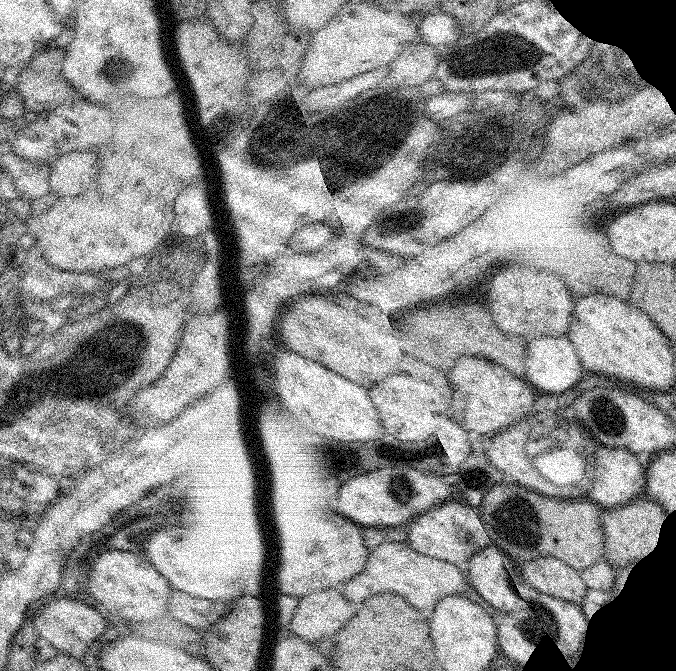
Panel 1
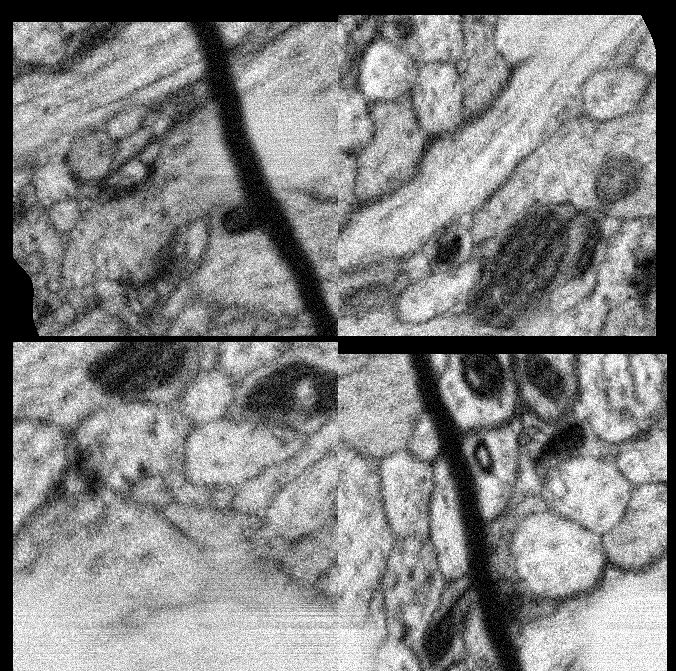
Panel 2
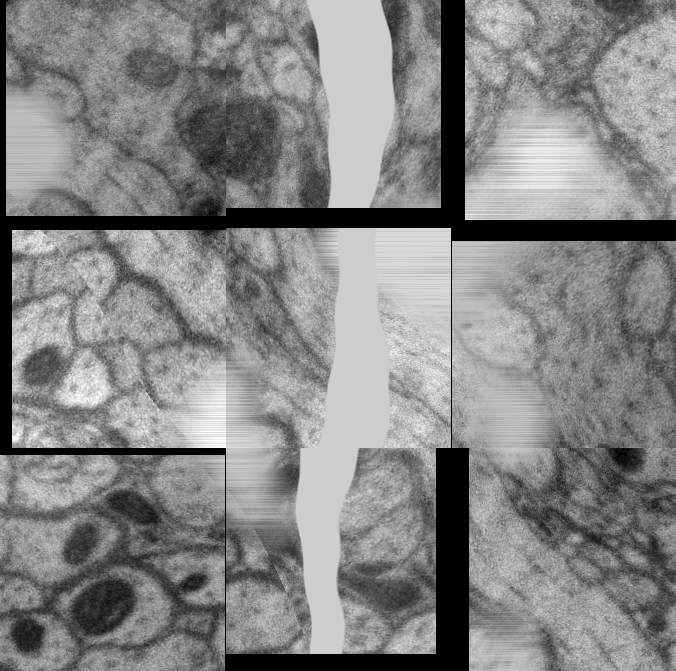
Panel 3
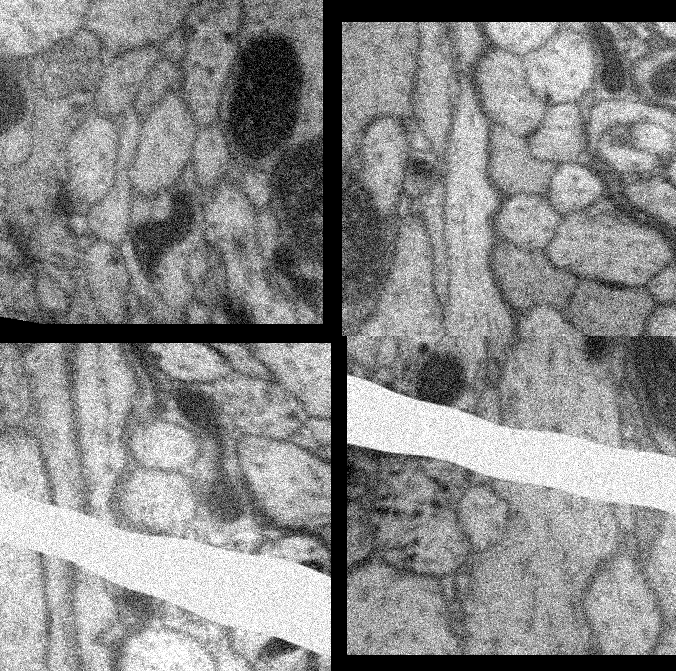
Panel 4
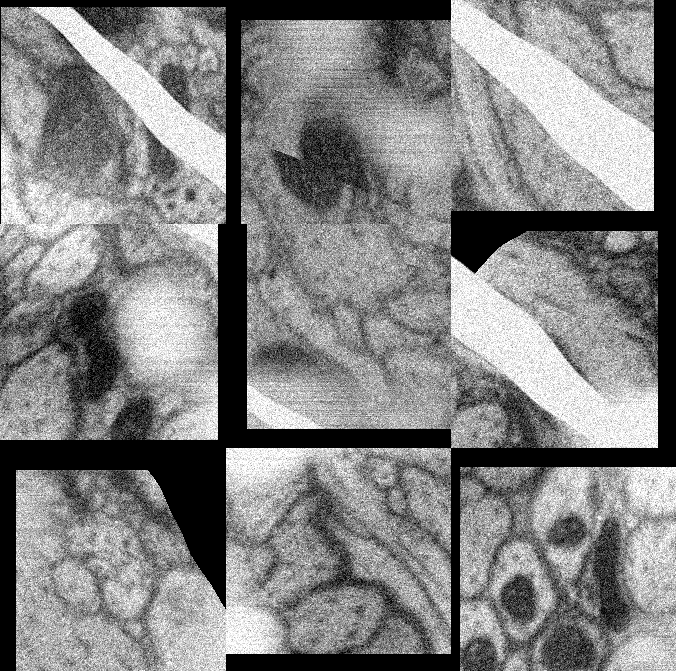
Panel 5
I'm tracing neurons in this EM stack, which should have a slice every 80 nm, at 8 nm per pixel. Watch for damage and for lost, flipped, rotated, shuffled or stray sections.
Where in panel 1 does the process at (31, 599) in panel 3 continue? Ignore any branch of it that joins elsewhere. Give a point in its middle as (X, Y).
(550, 576)

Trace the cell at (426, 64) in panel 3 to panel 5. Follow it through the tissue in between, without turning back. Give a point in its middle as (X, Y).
(441, 391)

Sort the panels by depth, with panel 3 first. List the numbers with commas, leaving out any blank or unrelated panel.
3, 2, 4, 5, 1

